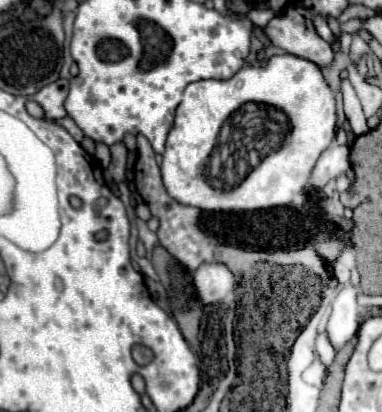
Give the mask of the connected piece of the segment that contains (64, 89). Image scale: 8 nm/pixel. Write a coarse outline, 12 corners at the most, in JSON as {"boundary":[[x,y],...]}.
{"boundary":[[58,79],[28,99],[40,103],[48,119],[64,117],[68,81]]}

